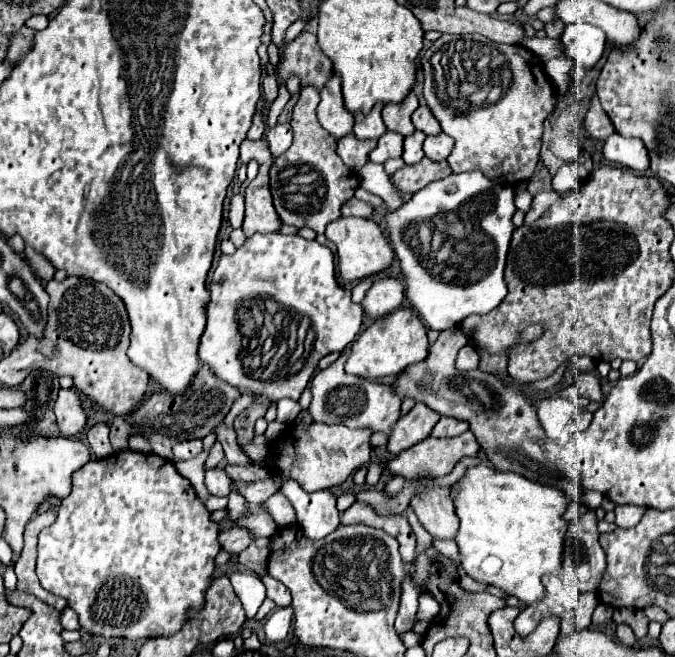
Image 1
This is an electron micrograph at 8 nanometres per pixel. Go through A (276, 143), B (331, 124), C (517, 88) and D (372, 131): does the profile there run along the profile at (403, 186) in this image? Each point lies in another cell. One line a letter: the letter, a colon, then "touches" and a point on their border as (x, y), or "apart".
A: apart
B: apart
C: touches (449, 165)
D: apart

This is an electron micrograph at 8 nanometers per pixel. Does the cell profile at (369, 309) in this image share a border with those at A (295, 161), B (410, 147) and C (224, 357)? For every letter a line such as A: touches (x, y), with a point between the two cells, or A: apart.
A: apart
B: apart
C: touches (362, 311)

